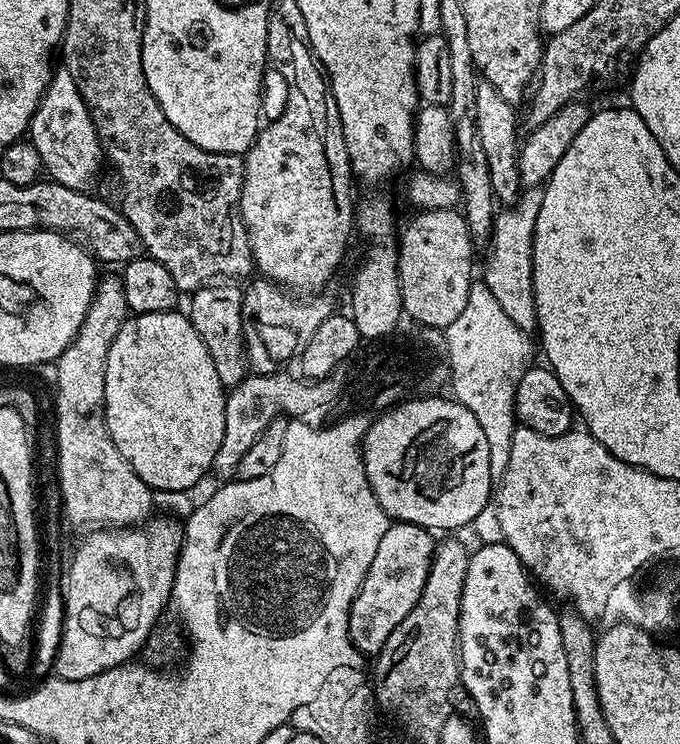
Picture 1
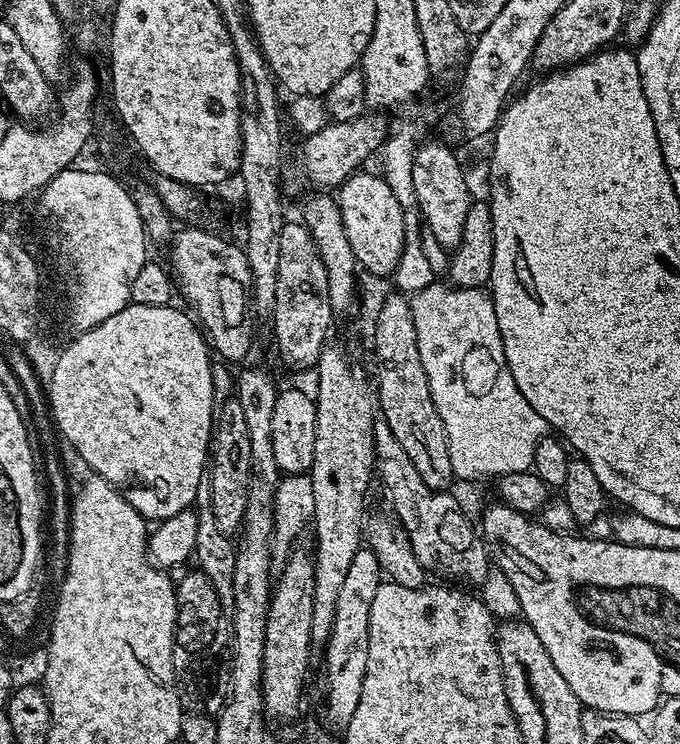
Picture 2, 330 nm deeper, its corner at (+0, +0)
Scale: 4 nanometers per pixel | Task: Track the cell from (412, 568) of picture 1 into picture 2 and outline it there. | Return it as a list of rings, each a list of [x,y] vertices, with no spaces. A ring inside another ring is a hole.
[[[362,546],[354,554],[354,563],[346,573],[346,583],[338,594],[338,610],[334,626],[324,652],[324,688],[328,691],[328,716],[340,726],[347,725],[358,706],[362,690],[362,678],[366,678],[366,658],[368,657],[368,631],[370,630],[370,606],[374,594],[378,594],[382,583],[382,573],[378,558],[367,546]]]

